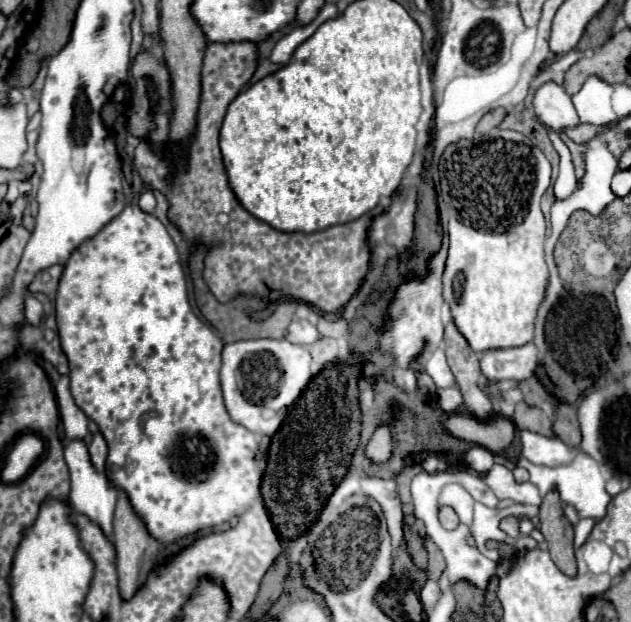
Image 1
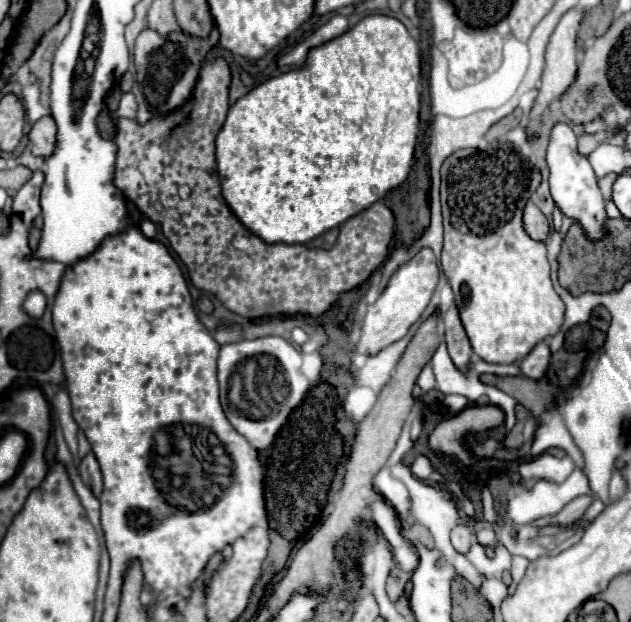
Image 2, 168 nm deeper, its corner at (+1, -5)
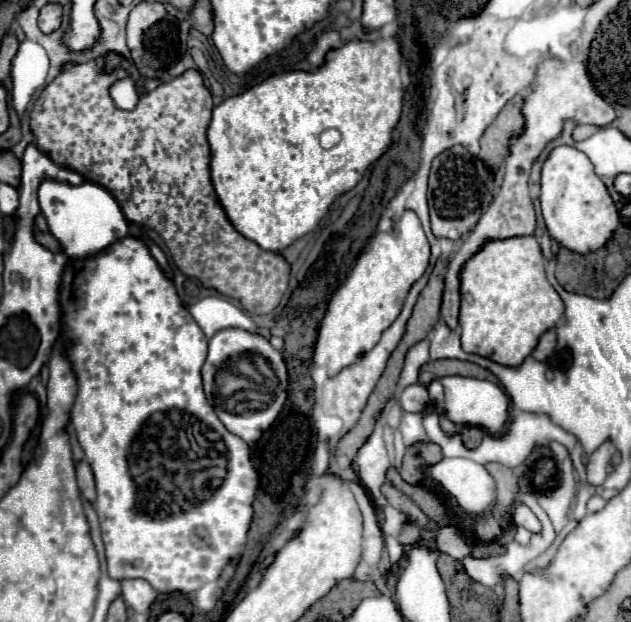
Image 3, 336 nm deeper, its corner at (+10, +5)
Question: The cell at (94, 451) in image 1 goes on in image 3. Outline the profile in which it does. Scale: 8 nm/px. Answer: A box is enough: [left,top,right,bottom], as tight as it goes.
[76,460,96,504]

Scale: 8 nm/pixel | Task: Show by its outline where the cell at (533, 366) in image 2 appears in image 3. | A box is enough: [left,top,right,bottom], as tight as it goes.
[532,330,556,362]

